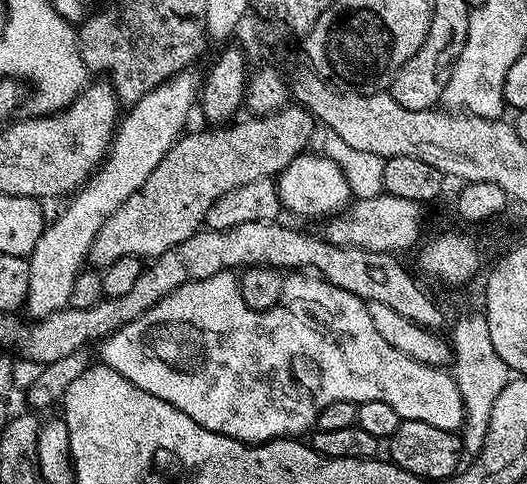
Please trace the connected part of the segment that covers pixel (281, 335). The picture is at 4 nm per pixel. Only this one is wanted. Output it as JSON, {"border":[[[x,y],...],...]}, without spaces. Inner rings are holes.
{"border":[[[222,270],[211,278],[185,282],[180,288],[176,288],[176,292],[172,292],[167,298],[157,302],[148,312],[144,312],[144,316],[122,326],[110,337],[101,339],[101,365],[120,372],[128,381],[136,384],[136,388],[180,408],[180,412],[184,412],[184,416],[192,416],[192,420],[196,420],[196,424],[217,434],[251,444],[274,442],[278,438],[297,439],[302,436],[302,433],[305,435],[307,432],[313,431],[317,427],[322,409],[328,408],[328,404],[336,404],[336,400],[348,400],[356,403],[381,400],[383,404],[388,404],[396,412],[396,416],[402,418],[403,422],[420,420],[424,424],[432,424],[436,428],[444,428],[445,430],[458,432],[463,429],[462,401],[453,377],[445,369],[429,366],[420,360],[412,360],[412,356],[404,356],[404,352],[392,348],[392,344],[388,344],[388,340],[384,340],[384,336],[380,336],[380,331],[376,328],[366,307],[367,302],[360,296],[356,296],[352,292],[344,292],[344,288],[336,288],[336,284],[328,284],[313,272],[290,272],[285,275],[284,292],[280,296],[278,305],[272,307],[271,310],[253,310],[248,308],[248,304],[244,304],[244,296],[240,296],[238,279],[237,273]]]}

